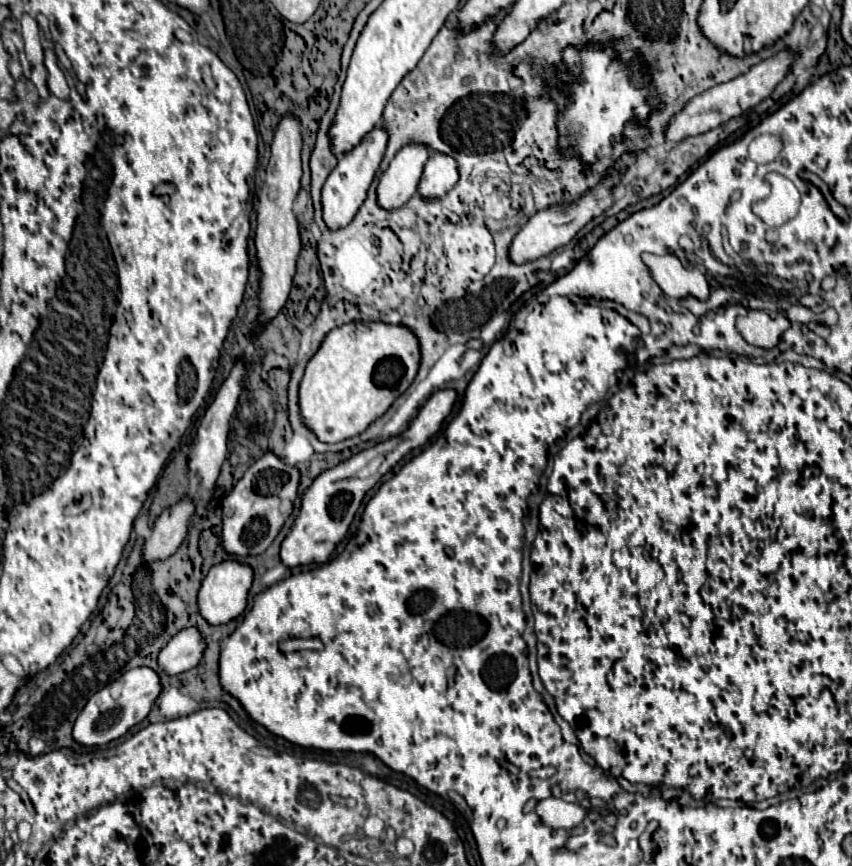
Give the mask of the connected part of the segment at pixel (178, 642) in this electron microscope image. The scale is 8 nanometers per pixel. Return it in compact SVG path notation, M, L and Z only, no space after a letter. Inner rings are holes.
M198 627L182 629L174 639L160 651L160 665L170 673L178 675L192 667L196 667L204 655L206 641L202 639L202 633Z

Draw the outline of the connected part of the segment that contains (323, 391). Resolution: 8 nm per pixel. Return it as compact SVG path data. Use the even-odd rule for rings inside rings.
M352 321L336 327L310 359L300 383L300 413L304 423L324 443L338 443L360 435L410 387L418 367L420 343L406 325Z

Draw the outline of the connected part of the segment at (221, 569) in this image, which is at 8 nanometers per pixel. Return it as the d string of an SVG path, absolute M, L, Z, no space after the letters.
M222 561L214 565L210 573L206 575L206 579L202 581L202 589L198 593L198 607L200 607L202 617L214 625L222 625L240 617L248 605L248 591L252 587L252 579L254 579L254 571L246 563Z

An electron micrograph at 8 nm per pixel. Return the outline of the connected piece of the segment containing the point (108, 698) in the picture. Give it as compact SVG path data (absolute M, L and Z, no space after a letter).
M136 667L126 671L126 675L122 675L118 681L114 681L112 685L104 687L102 691L94 693L88 699L86 707L82 709L82 713L74 723L74 739L80 745L106 745L112 739L122 737L128 729L140 725L148 717L160 693L162 693L162 683L154 669Z

